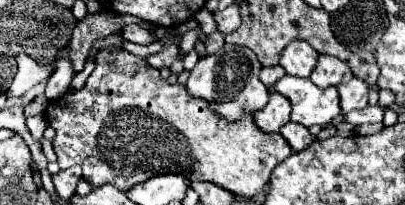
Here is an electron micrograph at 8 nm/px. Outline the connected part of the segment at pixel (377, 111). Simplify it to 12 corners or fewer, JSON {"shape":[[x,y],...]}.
{"shape":[[366,106],[344,115],[353,126],[382,122],[384,108]]}

